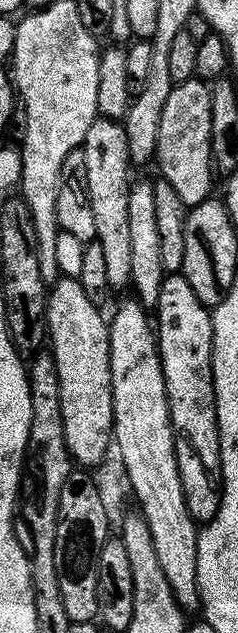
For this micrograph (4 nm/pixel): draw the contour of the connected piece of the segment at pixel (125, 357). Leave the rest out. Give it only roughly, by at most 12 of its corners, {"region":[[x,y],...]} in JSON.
{"region":[[110,316],[112,439],[156,559],[197,609],[188,514],[155,325]]}

